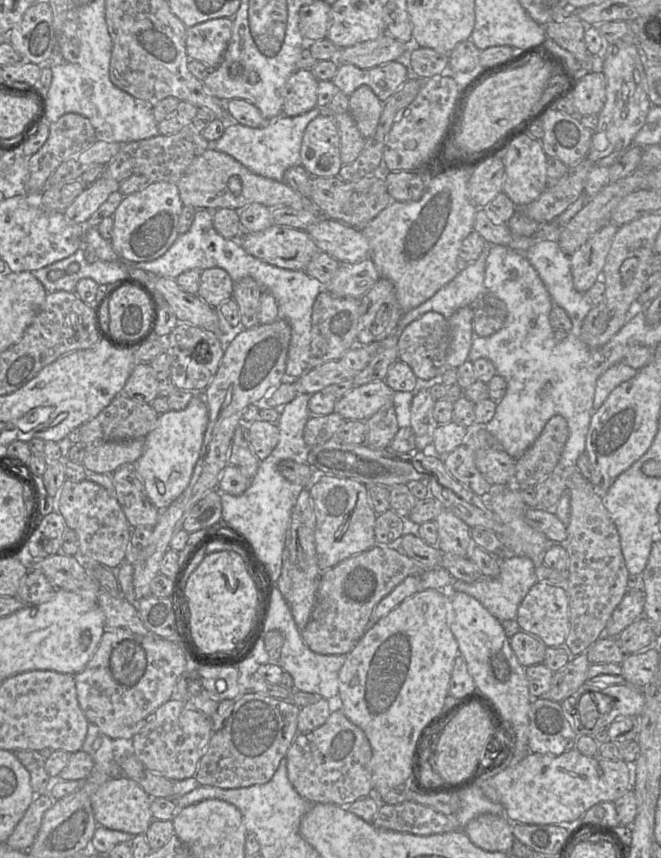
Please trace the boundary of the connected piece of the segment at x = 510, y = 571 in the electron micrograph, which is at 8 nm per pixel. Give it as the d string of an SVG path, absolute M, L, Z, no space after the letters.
M508 554L505 557L498 557L500 574L496 578L482 577L473 583L466 583L455 580L450 586L450 592L463 592L477 599L493 616L500 622L514 620L520 603L529 590L536 584L535 574L536 561L524 556Z

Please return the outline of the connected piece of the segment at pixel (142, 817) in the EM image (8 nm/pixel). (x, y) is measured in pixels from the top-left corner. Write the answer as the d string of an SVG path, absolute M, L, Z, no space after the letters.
M119 775L108 780L91 796L91 804L97 825L130 835L145 834L153 817L150 811L152 798L134 780Z

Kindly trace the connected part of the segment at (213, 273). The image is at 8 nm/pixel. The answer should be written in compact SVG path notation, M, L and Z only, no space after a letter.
M214 267L201 272L198 296L208 305L217 308L232 298L234 281L222 268Z

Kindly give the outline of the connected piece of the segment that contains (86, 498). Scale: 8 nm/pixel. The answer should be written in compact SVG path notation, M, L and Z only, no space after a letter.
M66 479L56 497L56 511L64 518L66 527L76 532L79 539L78 557L84 563L100 563L117 569L125 561L132 527L114 492L87 479L80 482Z

